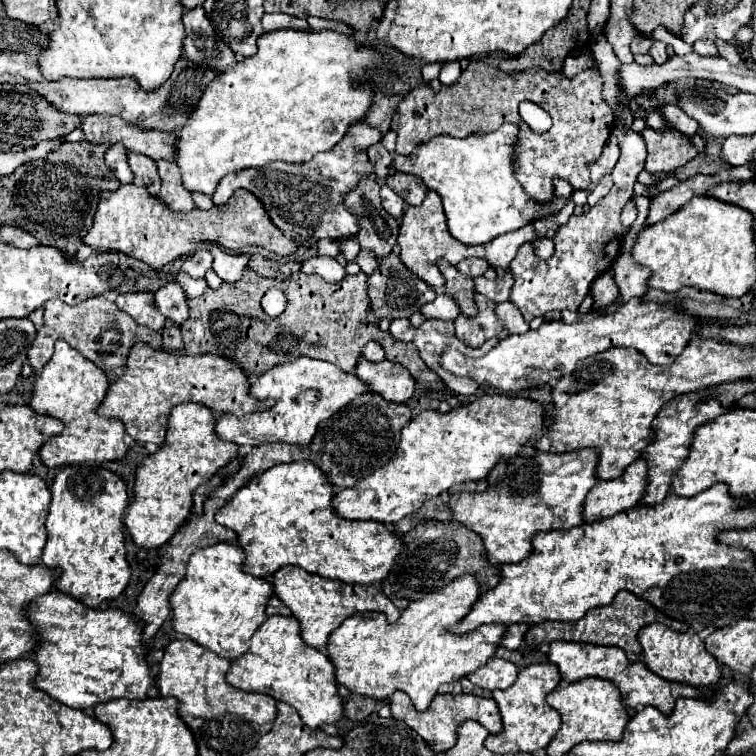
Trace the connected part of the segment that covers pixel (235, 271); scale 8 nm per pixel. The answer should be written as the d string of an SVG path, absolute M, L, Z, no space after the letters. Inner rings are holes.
M212 245L210 253L214 257L212 269L220 279L234 283L242 277L242 271L248 263L248 255L232 255L232 253L222 251L222 247L218 247L218 245Z

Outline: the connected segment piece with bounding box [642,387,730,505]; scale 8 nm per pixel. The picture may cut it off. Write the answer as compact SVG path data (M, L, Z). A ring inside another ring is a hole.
M714 387L680 395L672 401L668 401L660 409L660 413L656 415L654 425L652 425L656 431L656 439L654 439L654 443L650 443L648 451L642 453L644 459L650 459L650 491L646 491L646 499L642 499L642 503L646 503L646 505L648 503L662 503L662 499L666 499L666 495L672 491L672 485L670 485L672 477L680 471L680 465L690 455L694 431L698 427L702 427L704 423L710 423L728 411L730 409L726 409L720 403L720 399L714 399Z

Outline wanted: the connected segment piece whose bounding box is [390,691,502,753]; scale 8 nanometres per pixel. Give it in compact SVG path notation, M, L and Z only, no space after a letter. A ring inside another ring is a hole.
M396 691L390 697L390 709L392 709L392 717L396 717L396 719L404 721L408 727L412 727L422 739L426 739L426 743L430 743L434 753L442 753L442 751L448 751L450 747L454 747L458 741L458 727L468 719L482 723L490 733L502 731L502 719L500 719L500 711L498 711L496 701L488 699L488 697L478 697L478 695L466 695L466 693L436 695L432 705L426 711L418 711L406 693Z

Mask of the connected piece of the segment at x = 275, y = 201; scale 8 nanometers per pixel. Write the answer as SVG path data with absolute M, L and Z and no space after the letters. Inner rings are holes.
M358 121L350 127L346 137L326 153L320 153L312 157L306 163L268 163L260 169L244 169L238 175L228 175L222 179L222 183L216 187L212 201L214 205L222 205L230 199L230 195L236 191L236 185L242 189L252 191L266 207L268 215L276 223L278 229L286 237L300 239L300 237L314 237L314 239L342 239L352 237L358 233L358 225L352 213L348 213L342 205L344 191L354 189L358 185L358 179L364 173L372 173L372 167L366 157L366 149L374 143L378 143L382 135L366 125L364 121Z

